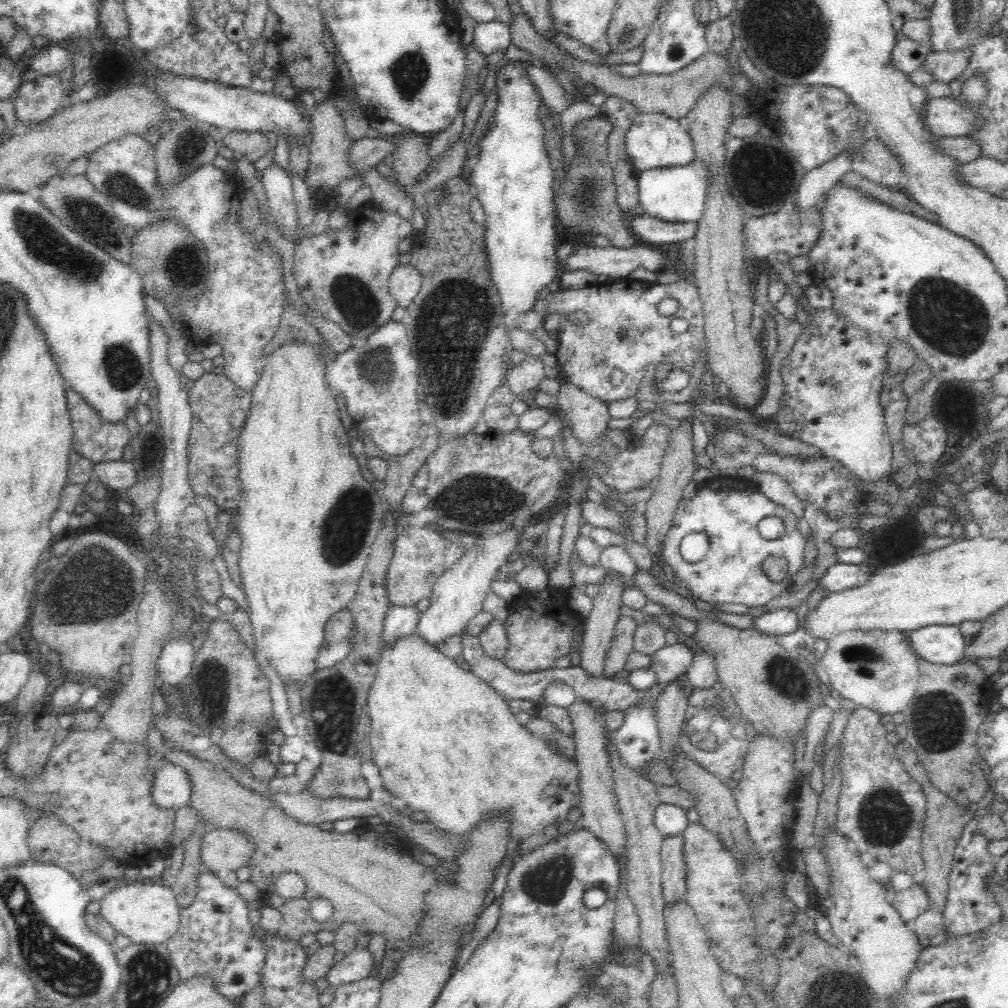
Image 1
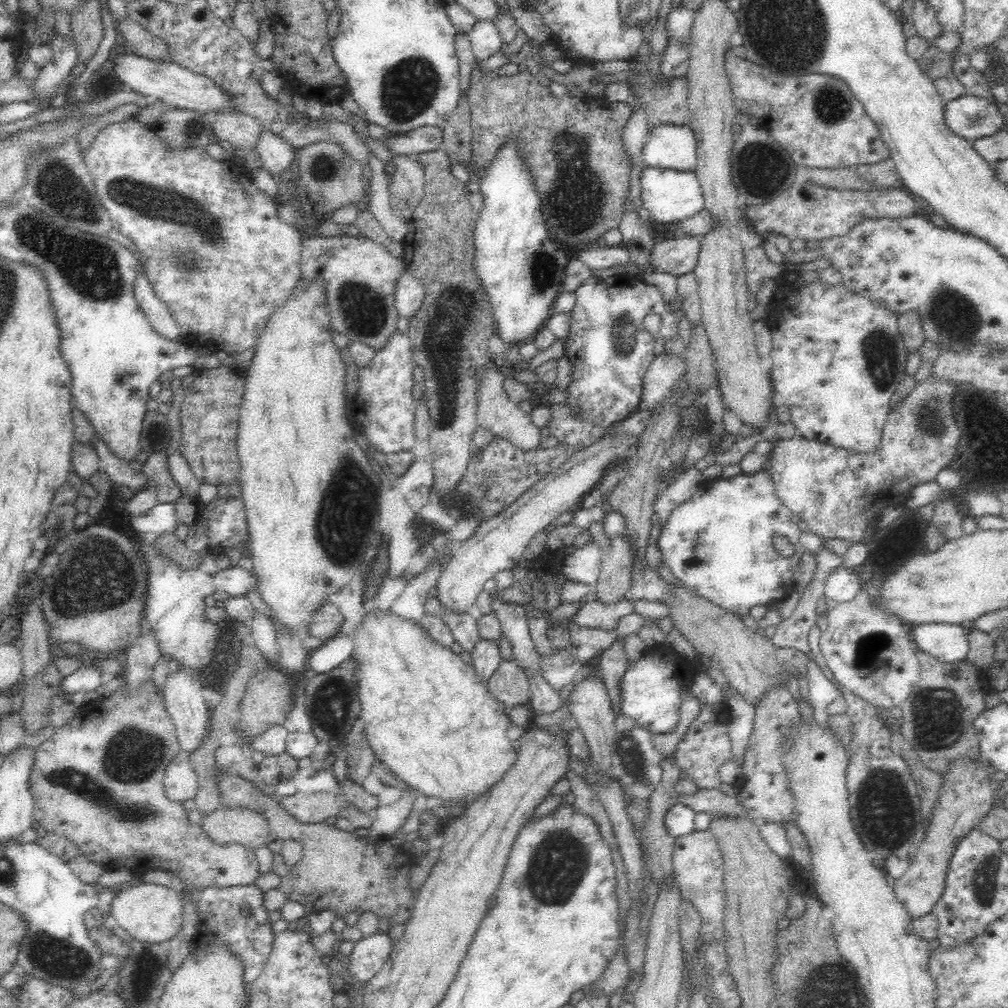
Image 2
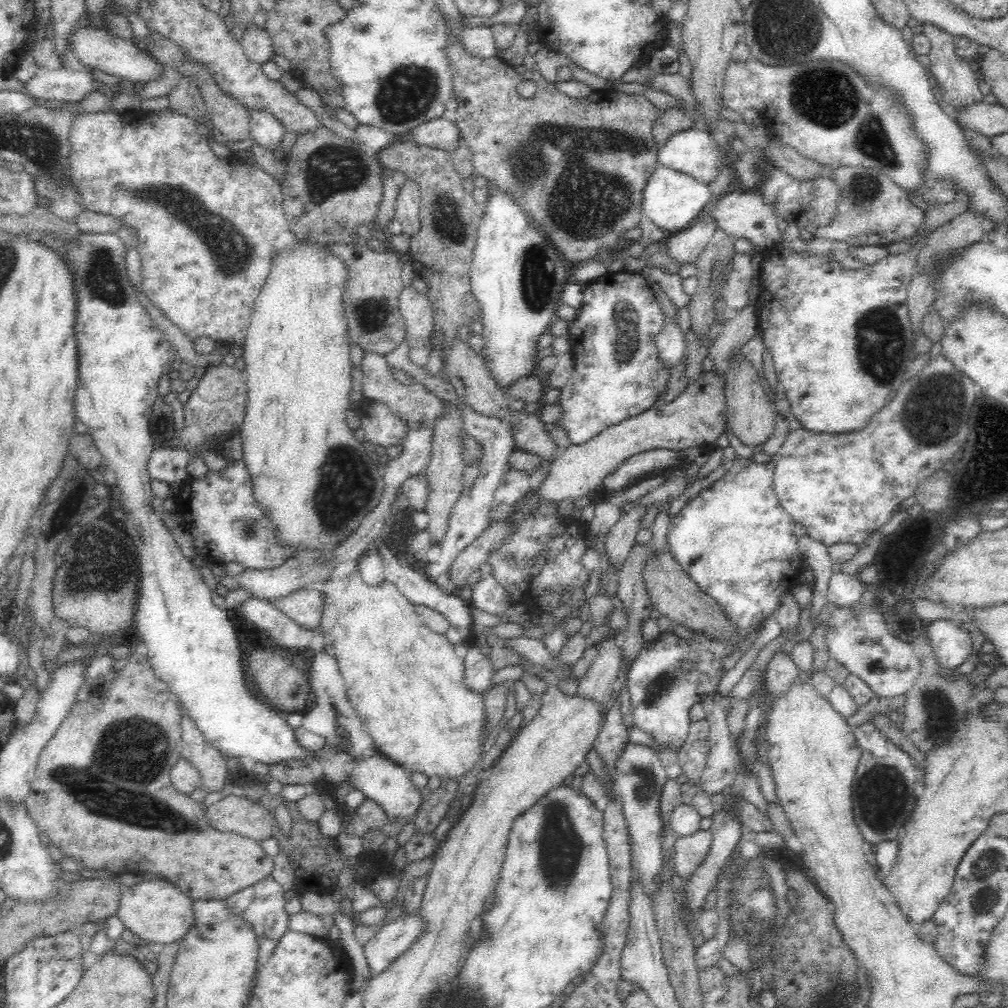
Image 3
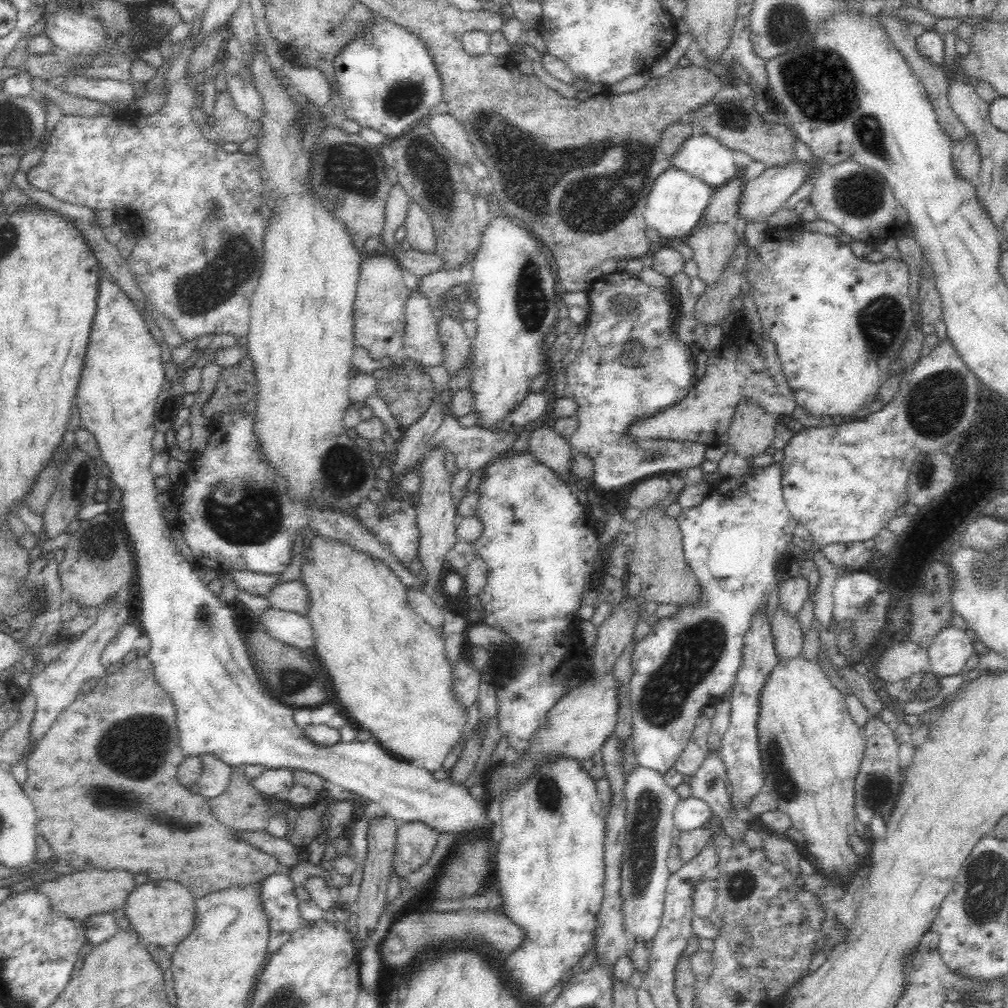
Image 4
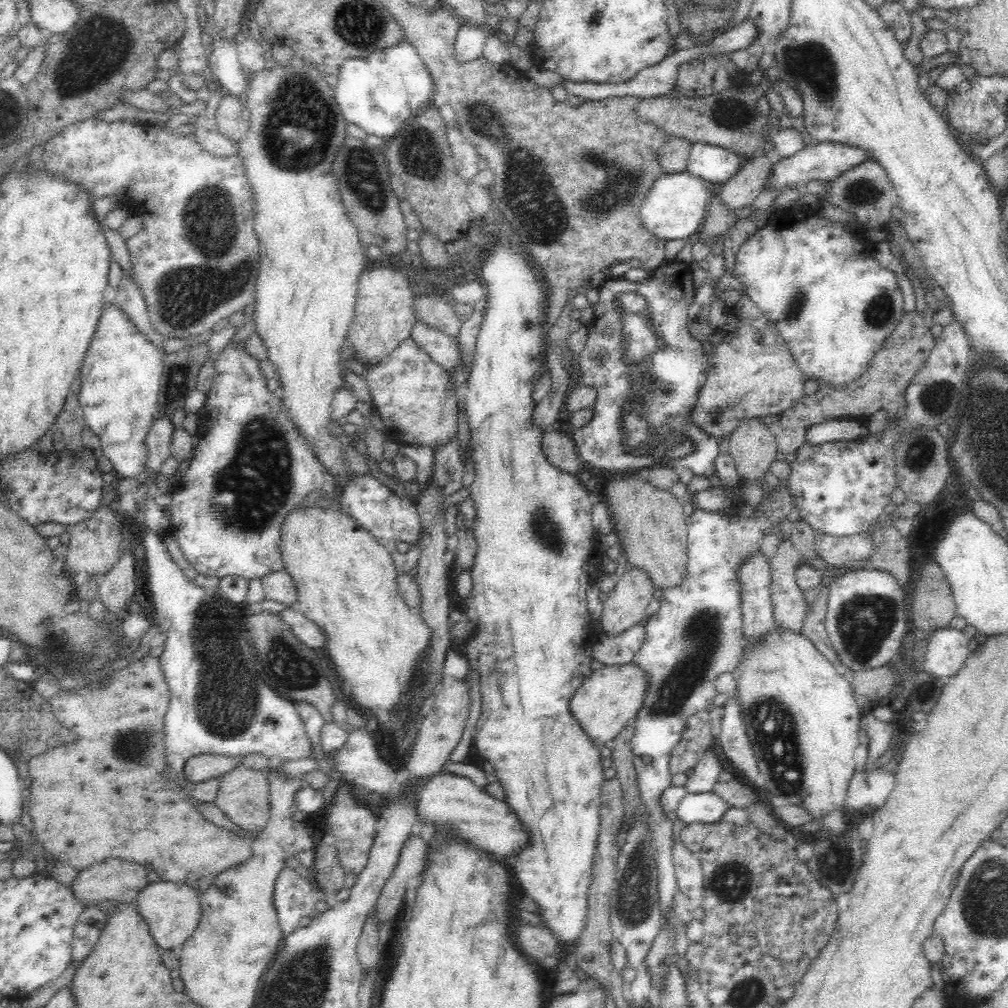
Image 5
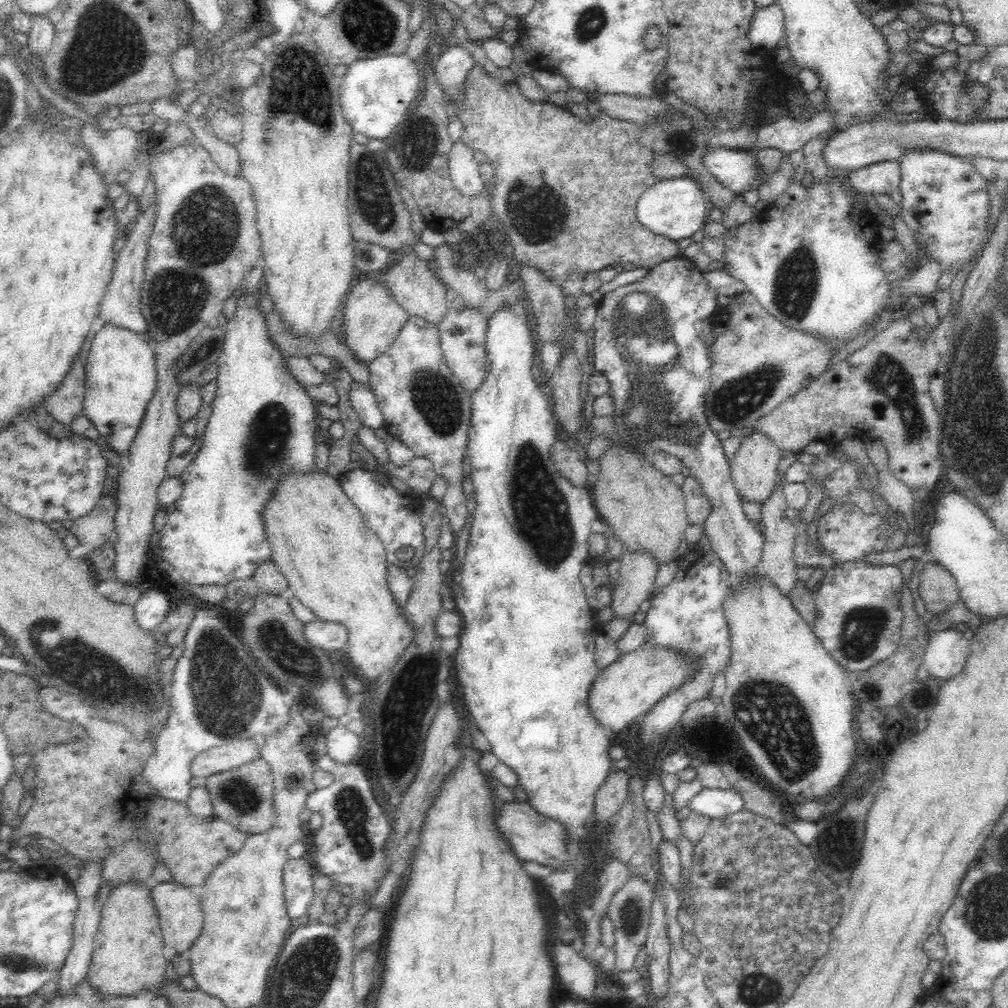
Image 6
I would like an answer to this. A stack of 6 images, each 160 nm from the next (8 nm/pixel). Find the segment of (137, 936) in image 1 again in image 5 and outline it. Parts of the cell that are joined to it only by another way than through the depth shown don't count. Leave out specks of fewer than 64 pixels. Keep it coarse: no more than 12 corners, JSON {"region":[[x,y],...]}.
{"region":[[187,884],[142,888],[136,905],[160,950],[177,951],[202,914]]}

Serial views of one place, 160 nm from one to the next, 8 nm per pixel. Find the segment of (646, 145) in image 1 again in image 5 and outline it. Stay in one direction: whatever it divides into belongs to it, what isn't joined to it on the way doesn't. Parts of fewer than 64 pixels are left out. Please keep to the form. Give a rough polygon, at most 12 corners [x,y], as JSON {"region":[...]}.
{"region":[[696,142],[686,171],[723,184],[744,161],[720,146]]}

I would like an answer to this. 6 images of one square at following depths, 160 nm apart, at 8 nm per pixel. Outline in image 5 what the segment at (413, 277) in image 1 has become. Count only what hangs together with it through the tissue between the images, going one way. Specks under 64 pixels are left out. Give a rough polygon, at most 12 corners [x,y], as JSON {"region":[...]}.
{"region":[[417,317],[410,337],[450,372],[461,364],[456,337]]}

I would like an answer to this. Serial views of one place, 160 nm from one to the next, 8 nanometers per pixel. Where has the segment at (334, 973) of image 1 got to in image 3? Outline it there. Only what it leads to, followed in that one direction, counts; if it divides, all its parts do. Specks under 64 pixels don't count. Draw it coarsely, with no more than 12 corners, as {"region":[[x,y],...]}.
{"region":[[400,915],[363,946],[371,976],[408,950],[420,915]]}

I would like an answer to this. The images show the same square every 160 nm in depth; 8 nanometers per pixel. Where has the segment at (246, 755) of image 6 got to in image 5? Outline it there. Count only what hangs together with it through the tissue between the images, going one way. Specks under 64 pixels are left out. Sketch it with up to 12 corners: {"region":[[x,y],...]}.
{"region":[[196,755],[186,761],[186,782],[221,777],[242,756]]}

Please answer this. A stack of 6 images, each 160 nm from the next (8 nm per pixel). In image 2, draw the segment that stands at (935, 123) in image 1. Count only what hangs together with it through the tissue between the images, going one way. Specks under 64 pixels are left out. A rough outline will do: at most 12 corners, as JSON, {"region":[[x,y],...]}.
{"region":[[971,94],[945,103],[946,127],[968,141],[1005,126],[997,105]]}

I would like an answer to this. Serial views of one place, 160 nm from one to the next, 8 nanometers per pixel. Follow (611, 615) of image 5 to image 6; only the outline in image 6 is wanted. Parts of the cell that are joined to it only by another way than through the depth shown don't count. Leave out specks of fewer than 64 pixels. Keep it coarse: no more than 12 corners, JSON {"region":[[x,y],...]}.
{"region":[[626,550],[610,607],[632,619],[650,599],[659,568],[650,553]]}

